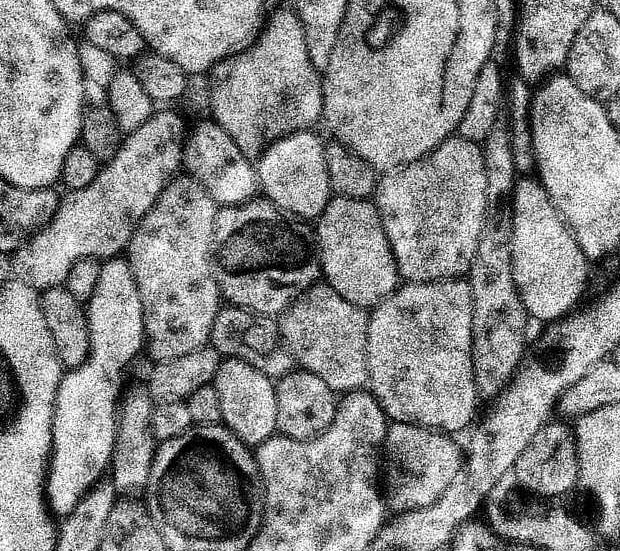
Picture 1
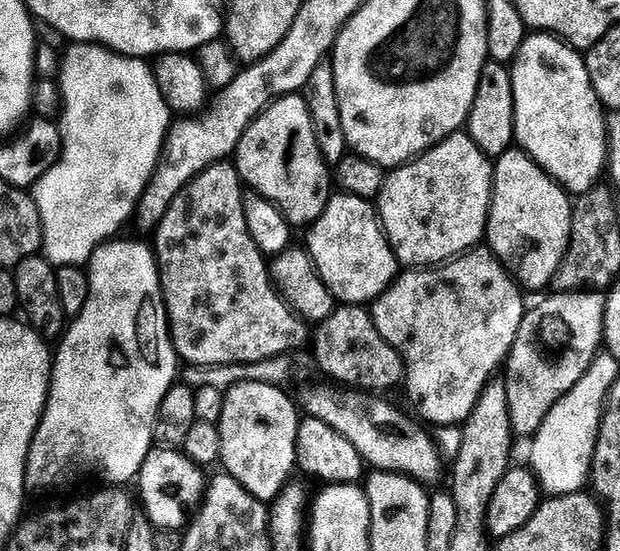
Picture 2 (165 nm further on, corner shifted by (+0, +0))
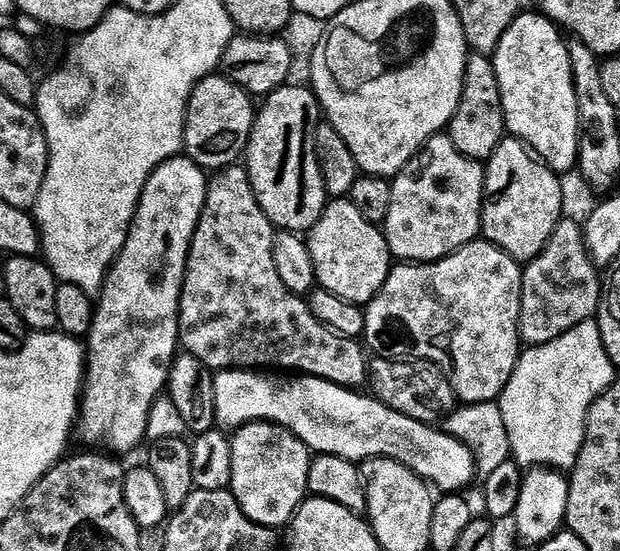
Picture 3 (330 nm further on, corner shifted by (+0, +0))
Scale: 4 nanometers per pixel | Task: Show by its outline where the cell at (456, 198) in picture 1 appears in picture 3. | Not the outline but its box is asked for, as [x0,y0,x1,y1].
[382,134,484,264]

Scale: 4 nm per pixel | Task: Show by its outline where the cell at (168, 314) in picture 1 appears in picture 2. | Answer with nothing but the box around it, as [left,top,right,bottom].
[154,162,310,367]

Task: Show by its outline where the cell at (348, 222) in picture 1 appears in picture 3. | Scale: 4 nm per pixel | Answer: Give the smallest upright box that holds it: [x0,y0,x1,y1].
[306,198,394,305]

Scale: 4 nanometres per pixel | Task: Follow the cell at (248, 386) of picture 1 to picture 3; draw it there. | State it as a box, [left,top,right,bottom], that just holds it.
[231,420,313,529]

